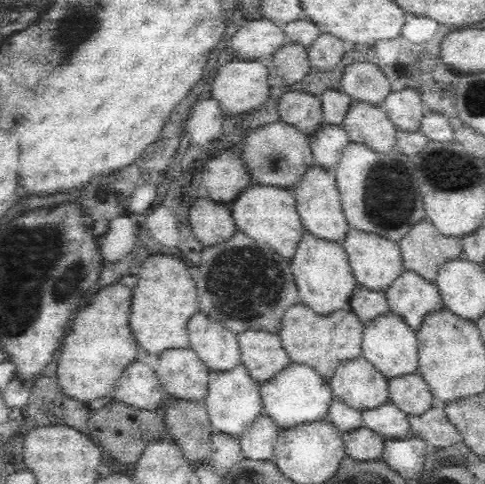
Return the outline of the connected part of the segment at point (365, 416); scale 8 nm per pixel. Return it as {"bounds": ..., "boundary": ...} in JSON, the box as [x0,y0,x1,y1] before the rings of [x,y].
{"bounds":[360,403,410,439],"boundary":[[[384,403],[360,411],[364,427],[385,438],[404,439],[410,433],[408,415],[394,403]]]}

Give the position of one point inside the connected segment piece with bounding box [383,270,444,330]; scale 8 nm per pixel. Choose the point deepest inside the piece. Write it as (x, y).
(412, 297)

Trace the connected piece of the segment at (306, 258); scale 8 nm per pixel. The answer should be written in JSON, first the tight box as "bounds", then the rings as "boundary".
{"bounds":[290,231,356,315],"boundary":[[[308,231],[303,232],[296,245],[296,252],[291,256],[290,270],[300,302],[320,315],[328,315],[345,308],[356,285],[350,270],[344,249],[338,242],[328,242]]]}

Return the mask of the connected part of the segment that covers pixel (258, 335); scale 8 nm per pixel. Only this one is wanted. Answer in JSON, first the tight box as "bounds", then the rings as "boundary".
{"bounds":[236,330,291,383],"boundary":[[[245,330],[236,333],[236,338],[239,344],[241,364],[248,369],[250,376],[259,383],[273,377],[274,374],[291,363],[286,351],[282,348],[278,333],[269,333],[263,330]]]}

